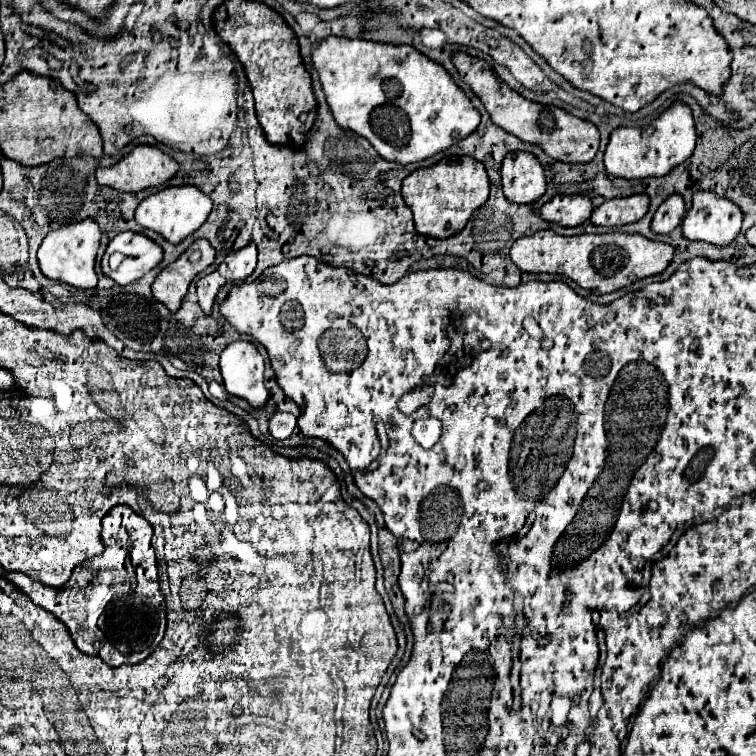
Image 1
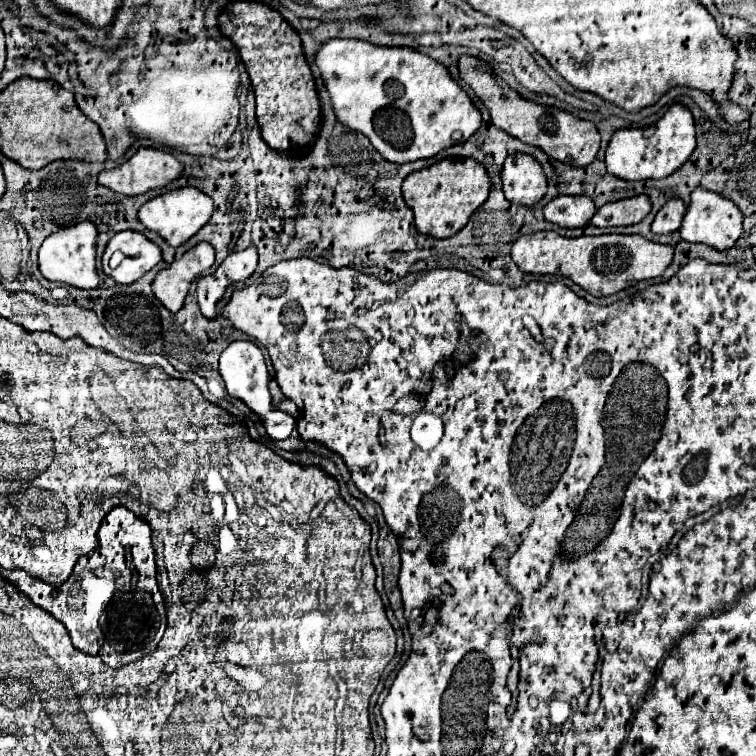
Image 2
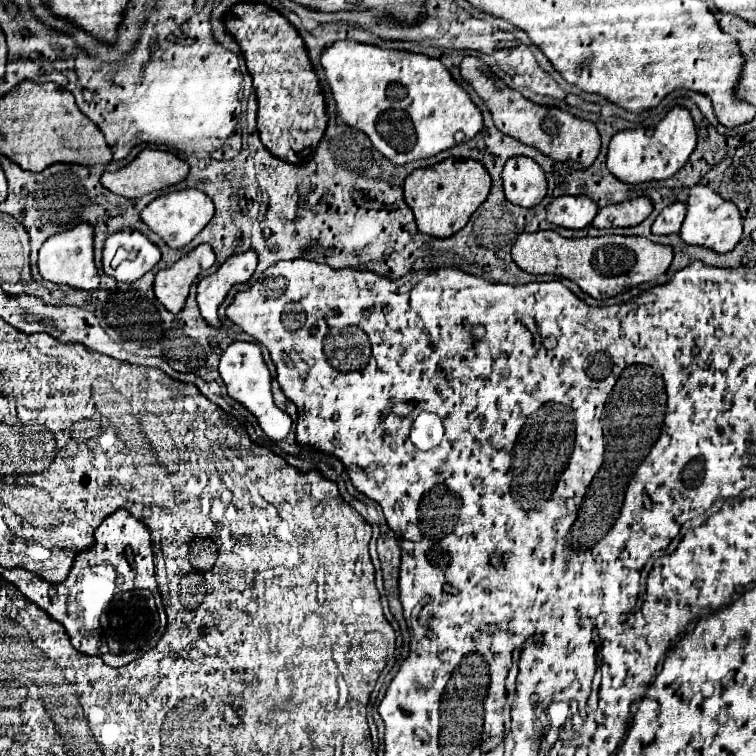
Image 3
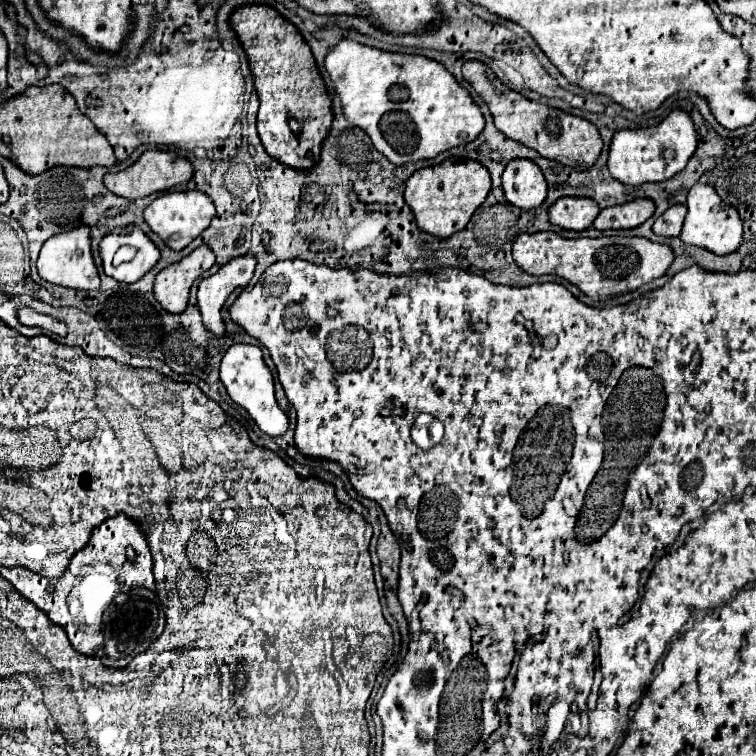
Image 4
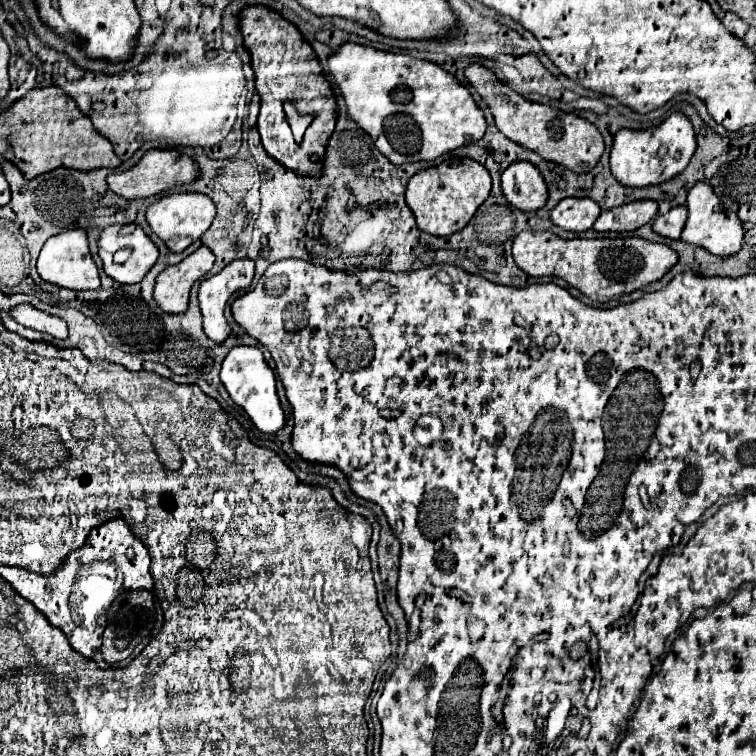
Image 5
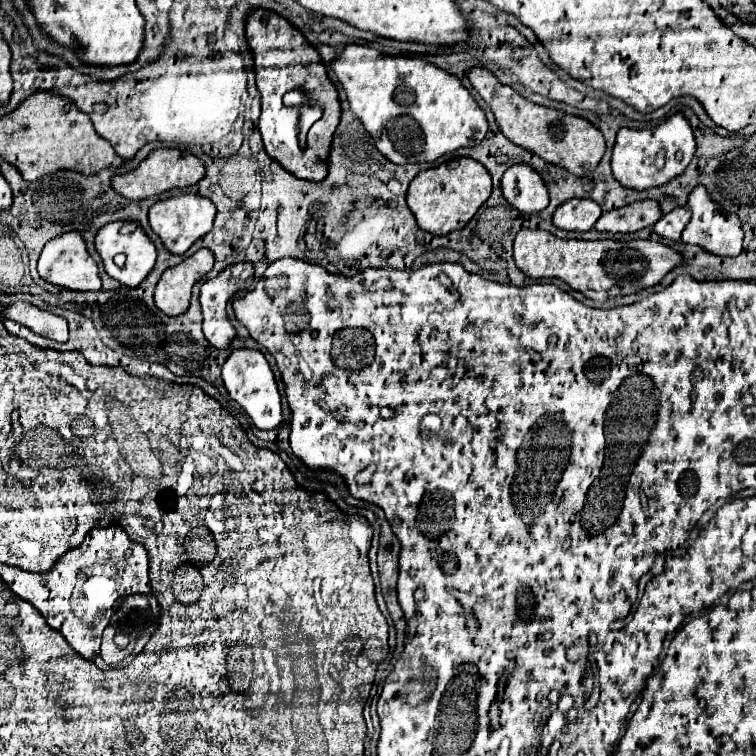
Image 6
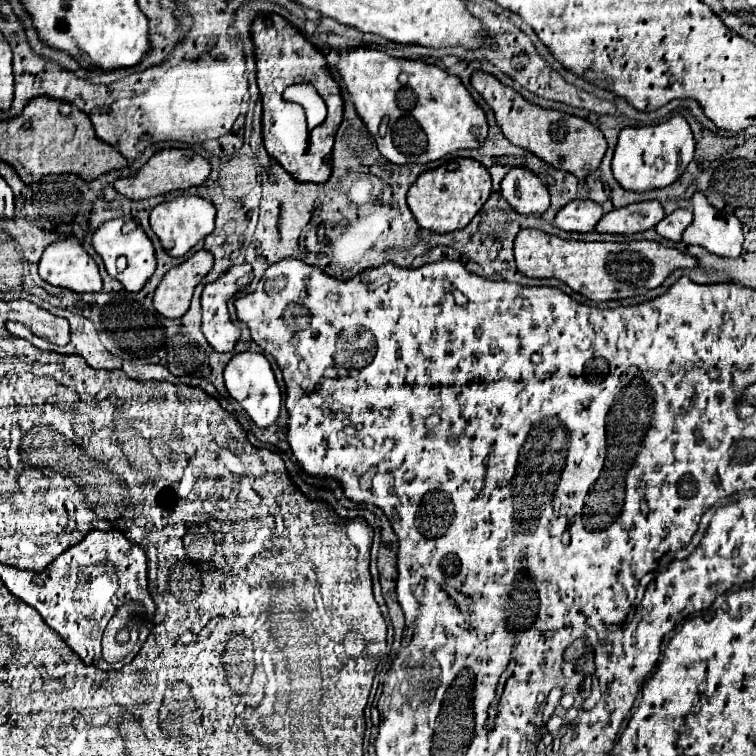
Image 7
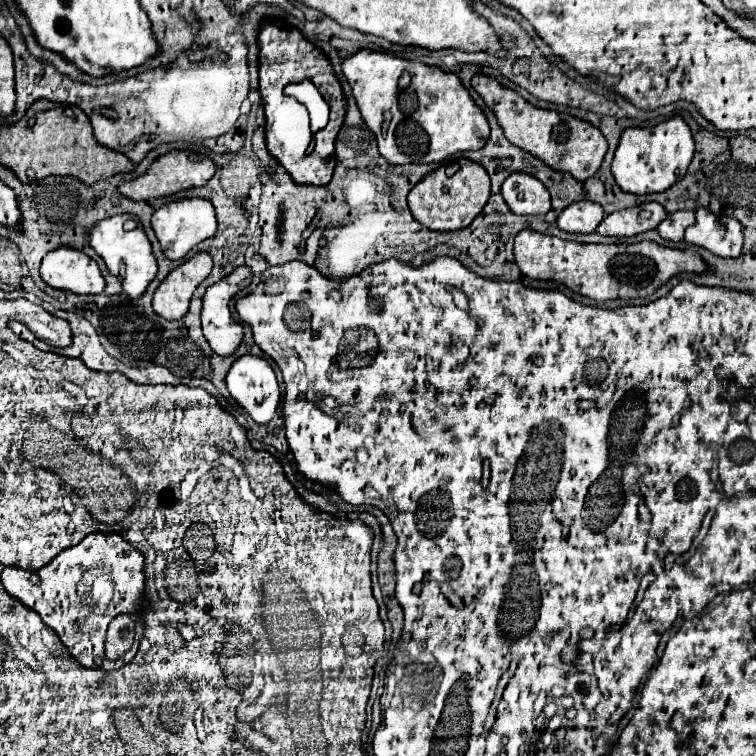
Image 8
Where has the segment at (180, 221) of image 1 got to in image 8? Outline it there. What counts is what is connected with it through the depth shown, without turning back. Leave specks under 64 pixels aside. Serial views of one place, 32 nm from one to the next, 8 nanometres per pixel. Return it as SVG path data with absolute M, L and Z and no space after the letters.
M186 198L186 200L176 200L170 202L162 208L158 208L152 216L152 228L156 232L156 238L162 246L164 256L168 256L170 260L180 260L184 258L198 242L212 238L216 234L216 214L214 214L214 206L204 200L204 198Z

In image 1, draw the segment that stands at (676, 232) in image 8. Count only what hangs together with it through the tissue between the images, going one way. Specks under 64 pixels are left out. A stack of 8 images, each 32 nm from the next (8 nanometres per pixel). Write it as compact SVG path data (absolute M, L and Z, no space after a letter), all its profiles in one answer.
M670 196L656 210L654 220L652 220L652 232L656 232L656 234L672 232L682 222L684 214L686 214L686 206L684 206L682 196Z

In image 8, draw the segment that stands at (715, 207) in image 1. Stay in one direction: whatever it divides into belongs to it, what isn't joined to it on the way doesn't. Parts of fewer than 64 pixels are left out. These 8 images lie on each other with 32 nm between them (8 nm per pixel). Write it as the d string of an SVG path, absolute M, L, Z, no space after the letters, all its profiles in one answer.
M708 208L696 210L696 224L686 230L684 242L688 246L702 246L716 256L740 256L742 250L742 224L726 216L726 222L708 212Z

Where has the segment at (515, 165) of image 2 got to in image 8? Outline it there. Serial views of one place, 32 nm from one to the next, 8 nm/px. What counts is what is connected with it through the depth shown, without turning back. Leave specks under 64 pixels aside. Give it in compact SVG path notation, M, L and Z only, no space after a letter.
M510 174L502 184L502 196L514 214L536 214L544 216L550 210L550 196L544 184L534 176Z

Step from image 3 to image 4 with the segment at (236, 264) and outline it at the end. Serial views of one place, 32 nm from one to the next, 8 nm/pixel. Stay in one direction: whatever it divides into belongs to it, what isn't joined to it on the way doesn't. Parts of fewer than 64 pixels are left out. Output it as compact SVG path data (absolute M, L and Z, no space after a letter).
M250 254L232 258L214 276L208 276L200 282L198 306L204 318L204 326L212 336L222 338L226 334L226 324L222 320L220 310L228 296L234 292L234 288L244 288L250 284L254 276L254 266L256 258Z

